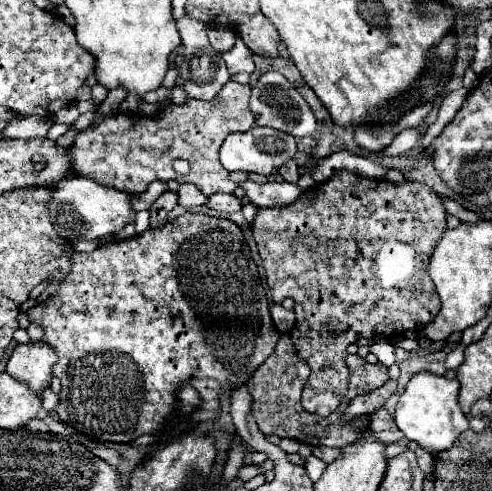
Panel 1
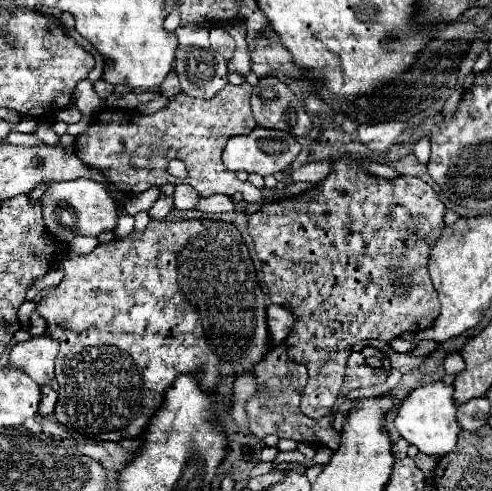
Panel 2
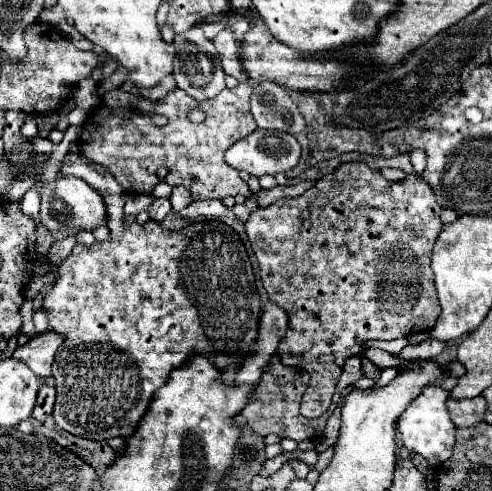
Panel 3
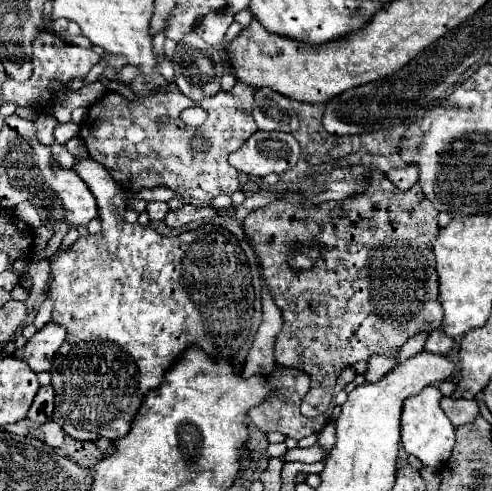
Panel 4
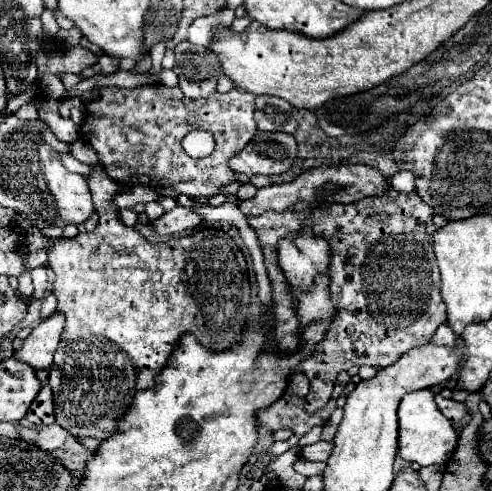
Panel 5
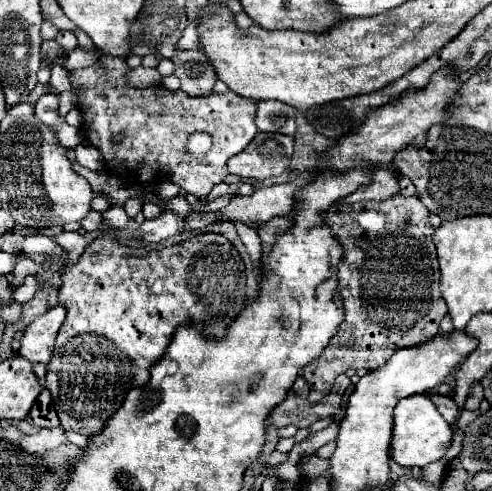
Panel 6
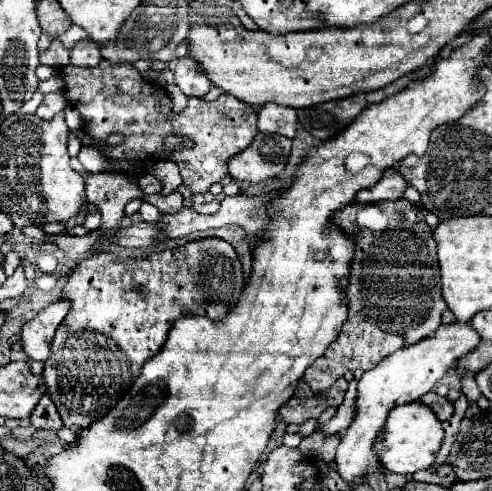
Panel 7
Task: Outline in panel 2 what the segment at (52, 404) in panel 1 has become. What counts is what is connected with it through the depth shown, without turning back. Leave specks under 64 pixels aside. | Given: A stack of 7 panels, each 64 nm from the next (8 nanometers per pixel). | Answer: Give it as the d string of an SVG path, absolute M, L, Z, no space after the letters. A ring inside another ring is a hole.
M42 386L42 398L40 398L38 414L48 416L54 412L54 406L56 406L56 392L50 386Z

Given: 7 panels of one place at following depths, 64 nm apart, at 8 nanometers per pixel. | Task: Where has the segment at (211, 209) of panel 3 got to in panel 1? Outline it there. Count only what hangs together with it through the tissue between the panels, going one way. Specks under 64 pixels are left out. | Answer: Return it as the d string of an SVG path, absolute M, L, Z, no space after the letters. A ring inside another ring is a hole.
M220 192L212 194L208 198L206 206L212 208L212 210L218 210L218 212L228 212L228 214L242 210L242 204L240 204L240 200L234 194L220 194Z

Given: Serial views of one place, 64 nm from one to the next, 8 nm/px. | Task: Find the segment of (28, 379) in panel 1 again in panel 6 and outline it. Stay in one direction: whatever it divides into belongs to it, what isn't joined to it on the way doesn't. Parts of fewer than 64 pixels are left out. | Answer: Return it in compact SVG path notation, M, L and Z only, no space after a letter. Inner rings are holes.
M62 304L50 308L42 316L38 316L34 322L30 322L22 336L22 346L18 350L18 356L30 360L30 362L42 362L48 364L54 348L54 340L58 334L58 328L62 326L66 318L66 308Z

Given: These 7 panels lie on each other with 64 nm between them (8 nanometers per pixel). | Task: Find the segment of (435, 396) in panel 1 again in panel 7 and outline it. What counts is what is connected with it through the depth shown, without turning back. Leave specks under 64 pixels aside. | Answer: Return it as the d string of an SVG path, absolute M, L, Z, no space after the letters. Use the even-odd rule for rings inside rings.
M420 402L396 406L388 418L380 434L374 442L374 452L378 456L378 462L384 470L392 474L414 474L418 470L428 470L432 460L438 454L440 442L444 438L442 422L436 420L434 412L430 408L424 408Z

